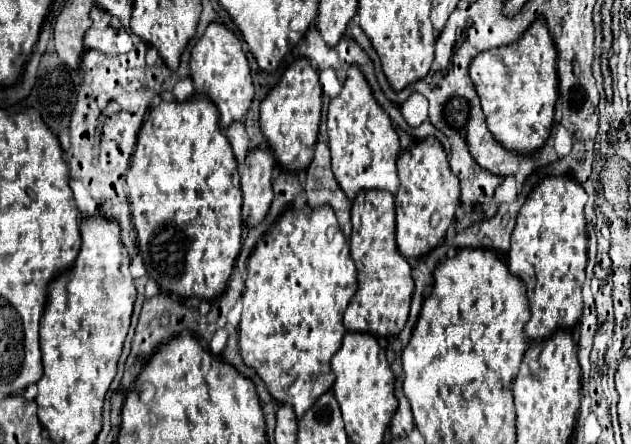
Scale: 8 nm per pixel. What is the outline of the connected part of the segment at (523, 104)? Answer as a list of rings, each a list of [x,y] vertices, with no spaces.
[[[539,17],[515,41],[479,53],[469,65],[469,77],[481,99],[487,127],[503,147],[533,153],[547,141],[557,103],[557,49],[549,35],[545,17]]]

